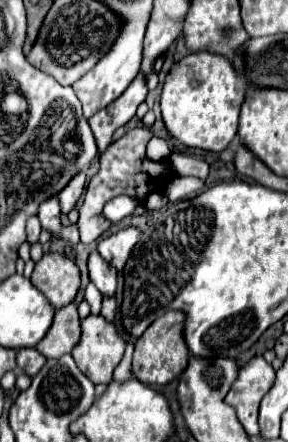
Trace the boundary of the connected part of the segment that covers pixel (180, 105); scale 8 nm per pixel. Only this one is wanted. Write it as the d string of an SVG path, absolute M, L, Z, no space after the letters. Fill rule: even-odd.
M191 53L187 57L183 57L181 61L173 63L171 71L165 77L165 85L161 91L161 113L163 113L163 121L167 131L183 145L187 147L199 147L205 151L223 151L233 137L237 135L239 129L239 109L245 97L245 81L243 77L239 77L233 69L233 65L215 53Z

